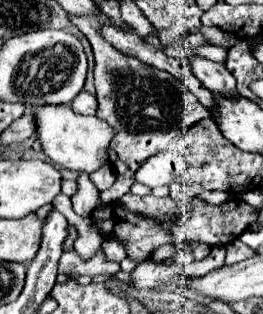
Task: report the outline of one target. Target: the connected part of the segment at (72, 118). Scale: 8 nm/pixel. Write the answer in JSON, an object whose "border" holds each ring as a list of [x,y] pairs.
{"border":[[[65,104],[31,106],[31,114],[35,118],[37,138],[41,142],[41,148],[55,164],[69,168],[69,170],[91,174],[101,164],[109,162],[107,146],[111,142],[113,132],[111,132],[109,124],[105,124],[105,120],[99,120],[97,116],[77,114],[77,112],[73,112],[71,106],[65,106]]]}

